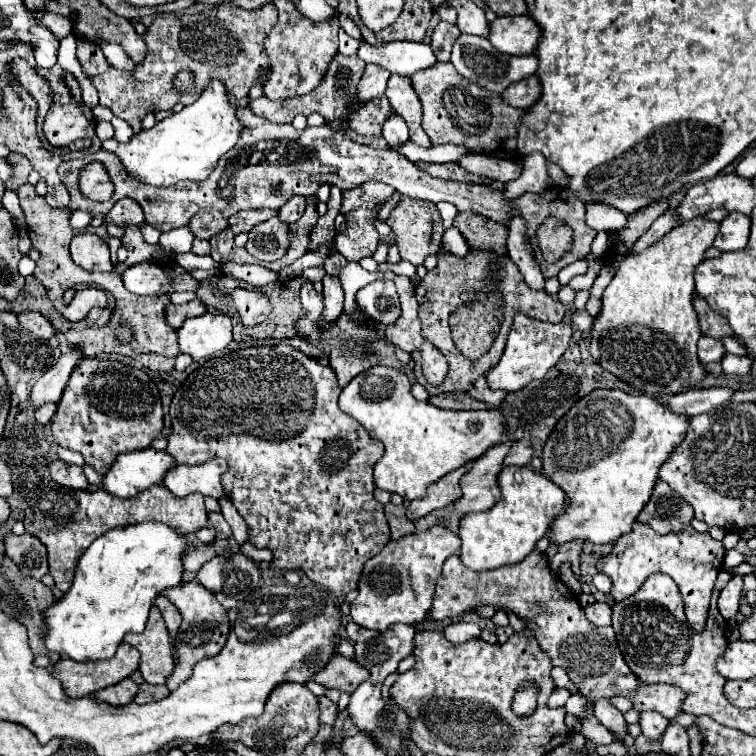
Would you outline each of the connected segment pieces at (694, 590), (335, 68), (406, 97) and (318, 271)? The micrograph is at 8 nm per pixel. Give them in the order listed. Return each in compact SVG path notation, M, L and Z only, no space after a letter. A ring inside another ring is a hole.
M640 522L634 524L632 532L624 534L622 538L616 540L612 546L612 552L598 560L596 568L598 572L604 572L612 580L612 598L614 602L622 602L636 594L636 590L644 584L644 580L656 572L668 574L684 600L684 610L688 624L696 630L702 632L706 628L708 620L708 608L710 608L710 596L714 590L716 576L722 568L724 560L724 546L722 542L716 542L710 538L710 534L700 534L692 526L688 530L682 530L680 534L656 534L650 526L644 526Z
M336 54L336 58L332 58L330 66L328 66L328 74L324 76L324 84L316 86L310 94L306 96L294 96L294 98L286 98L286 100L270 100L266 96L262 96L258 99L252 100L249 103L249 107L254 114L262 116L262 118L272 118L272 122L278 124L278 122L292 122L297 115L308 116L308 114L322 114L326 118L326 122L334 128L342 126L342 120L346 114L348 114L348 106L354 102L354 94L356 94L356 86L358 86L358 80L364 72L364 62L358 58L358 56L342 56L342 54ZM270 106L272 110L276 110L276 114L270 114Z
M392 74L392 78L388 80L388 88L386 88L386 96L392 104L392 110L404 118L404 122L410 128L410 140L418 146L432 146L428 142L428 136L424 134L420 122L422 122L422 110L420 110L420 100L412 88L412 80L408 76L400 76L400 74Z
M324 267L308 268L292 280L286 282L272 282L264 287L256 288L258 292L266 294L272 302L272 314L268 320L252 326L242 328L242 342L244 340L288 340L298 336L296 320L304 318L304 310L300 303L300 288L305 281L321 282L326 274ZM278 286L278 290L276 290Z

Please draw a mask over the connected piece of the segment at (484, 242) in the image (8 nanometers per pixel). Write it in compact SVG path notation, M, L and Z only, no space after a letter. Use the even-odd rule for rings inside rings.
M460 212L454 218L454 226L466 238L466 242L472 250L484 250L484 252L494 252L494 254L506 256L508 230L504 226L500 226L480 214L472 214L472 212Z

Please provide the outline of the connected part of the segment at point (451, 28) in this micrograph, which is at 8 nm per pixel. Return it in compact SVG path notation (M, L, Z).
M440 22L432 34L432 48L434 48L434 54L438 58L438 62L448 62L450 60L450 52L452 52L452 46L456 42L456 38L460 36L460 30L458 26L450 24L450 22Z

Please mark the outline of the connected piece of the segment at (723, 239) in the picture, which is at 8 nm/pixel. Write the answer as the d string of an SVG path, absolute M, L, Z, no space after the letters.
M730 212L726 220L720 222L720 232L714 240L714 248L720 252L744 250L750 236L750 218L740 212Z

